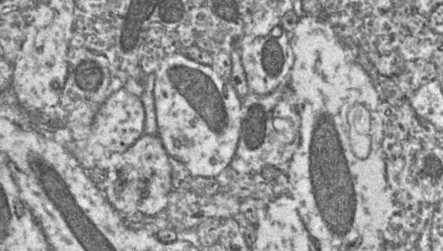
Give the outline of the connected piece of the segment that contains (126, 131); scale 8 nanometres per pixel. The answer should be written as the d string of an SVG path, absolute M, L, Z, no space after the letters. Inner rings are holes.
M116 86L100 105L88 137L72 142L67 149L85 170L99 168L107 171L144 134L144 125L145 110L140 97L123 86Z

